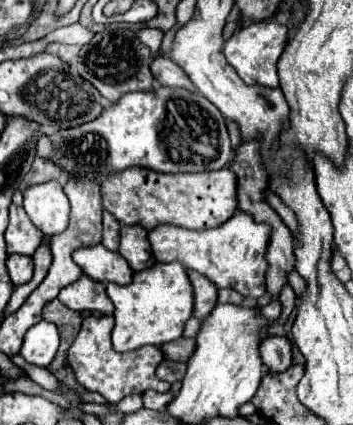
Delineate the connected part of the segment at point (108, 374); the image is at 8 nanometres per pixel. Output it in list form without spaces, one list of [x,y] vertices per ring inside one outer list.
[[[88,316],[82,322],[82,328],[68,350],[68,362],[76,374],[76,380],[92,390],[102,394],[108,402],[120,402],[128,394],[144,394],[146,390],[168,392],[170,384],[156,378],[156,366],[164,360],[164,354],[158,346],[140,346],[130,354],[118,354],[112,350],[110,332],[114,326],[112,316]]]

